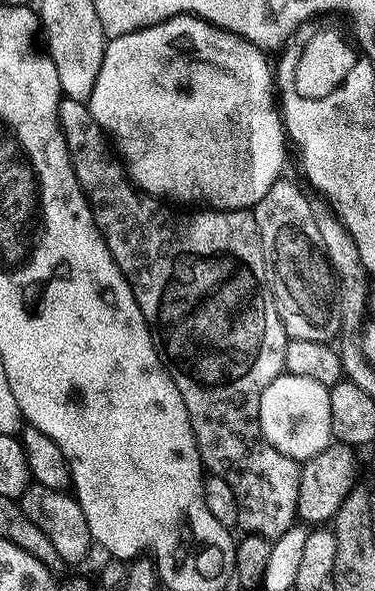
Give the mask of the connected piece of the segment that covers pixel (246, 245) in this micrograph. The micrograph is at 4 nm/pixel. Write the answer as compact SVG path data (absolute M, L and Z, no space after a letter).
M63 98L58 103L58 124L62 127L62 134L66 139L70 162L82 187L82 193L86 196L86 201L90 203L90 209L94 211L96 226L100 230L100 234L104 238L104 242L108 246L116 266L120 266L120 270L124 274L124 278L128 282L136 302L140 306L140 314L144 314L146 324L150 328L150 336L154 340L154 349L157 350L163 366L168 370L172 382L176 382L176 386L180 390L180 398L184 398L184 406L188 410L188 418L192 422L192 430L196 438L198 453L202 459L203 469L211 476L224 478L224 482L228 482L228 486L232 486L232 494L236 494L236 506L238 507L237 527L239 529L243 528L241 530L243 533L277 538L296 524L298 491L300 490L300 474L302 470L299 461L280 454L280 450L276 450L276 446L268 443L264 438L262 427L258 421L260 394L264 394L268 382L272 382L276 377L283 375L286 366L284 350L286 349L288 337L278 317L278 311L274 305L274 295L270 292L268 269L264 262L264 250L260 242L260 230L256 226L256 218L253 211L244 208L232 210L231 212L194 210L191 211L194 213L189 216L186 213L189 211L175 210L173 207L163 203L161 199L138 191L131 184L130 177L126 175L125 167L120 163L119 157L112 151L111 145L108 143L107 133L103 132L96 122L96 118L92 118L89 107L83 101Z

